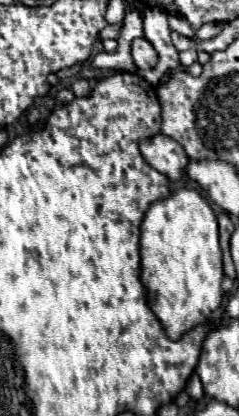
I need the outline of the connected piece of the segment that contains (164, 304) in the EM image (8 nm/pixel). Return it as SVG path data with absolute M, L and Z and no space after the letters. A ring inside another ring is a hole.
M178 189L170 197L156 201L146 211L142 221L140 237L140 281L148 291L148 305L162 323L166 335L172 341L178 341L184 333L196 325L204 325L222 303L222 251L218 245L218 223L216 215L206 203L206 199L192 189Z

